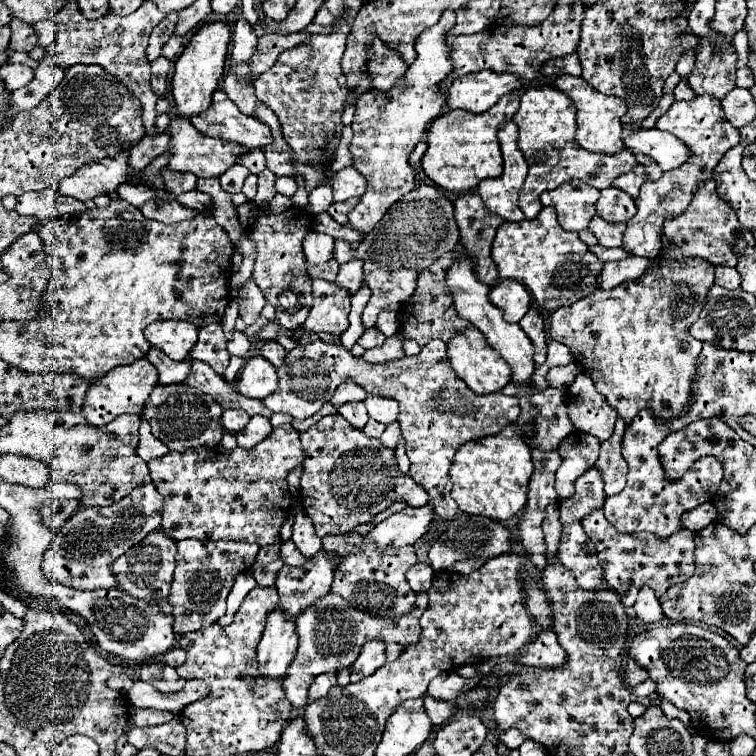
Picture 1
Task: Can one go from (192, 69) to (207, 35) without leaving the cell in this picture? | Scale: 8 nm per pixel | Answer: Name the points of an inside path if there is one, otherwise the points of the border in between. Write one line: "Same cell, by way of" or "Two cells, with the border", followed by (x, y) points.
Same cell, by way of (189, 68)

